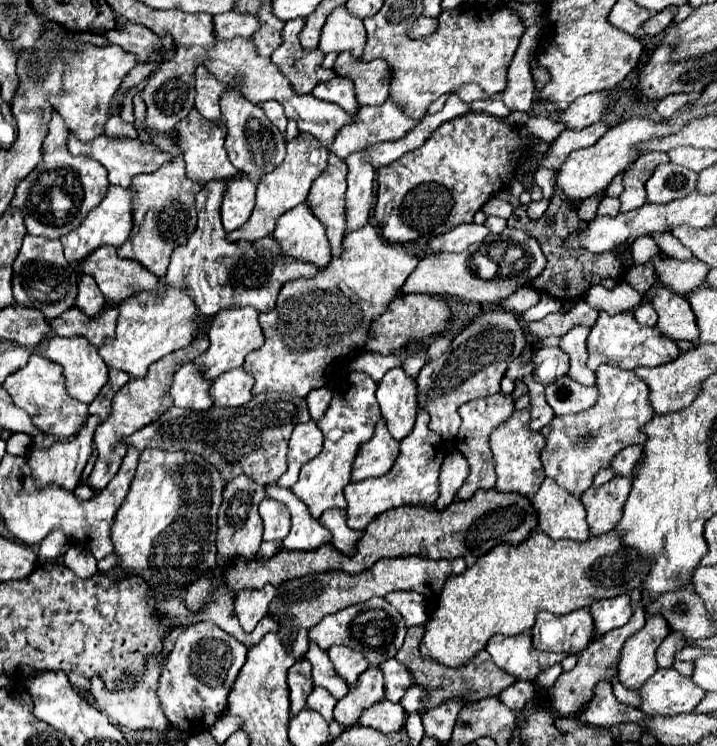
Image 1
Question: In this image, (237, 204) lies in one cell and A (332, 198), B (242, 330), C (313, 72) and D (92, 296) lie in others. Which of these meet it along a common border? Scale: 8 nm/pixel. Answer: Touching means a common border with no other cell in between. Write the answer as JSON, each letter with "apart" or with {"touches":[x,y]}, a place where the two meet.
{"A":"apart","B":"apart","C":"apart","D":"apart"}

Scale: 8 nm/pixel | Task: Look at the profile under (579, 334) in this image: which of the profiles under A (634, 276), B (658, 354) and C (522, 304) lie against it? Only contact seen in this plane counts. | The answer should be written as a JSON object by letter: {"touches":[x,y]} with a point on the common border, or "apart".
{"A":"apart","B":{"touches":[587,352]},"C":"apart"}

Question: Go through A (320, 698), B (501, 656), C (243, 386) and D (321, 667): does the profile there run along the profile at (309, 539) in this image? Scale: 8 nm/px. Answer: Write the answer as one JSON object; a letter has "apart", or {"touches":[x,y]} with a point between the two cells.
{"A":"apart","B":"apart","C":"apart","D":"apart"}

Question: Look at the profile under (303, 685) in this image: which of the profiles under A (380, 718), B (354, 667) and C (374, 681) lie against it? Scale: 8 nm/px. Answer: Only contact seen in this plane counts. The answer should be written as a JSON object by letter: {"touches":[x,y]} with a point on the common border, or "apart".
{"A":"apart","B":"apart","C":"apart"}

